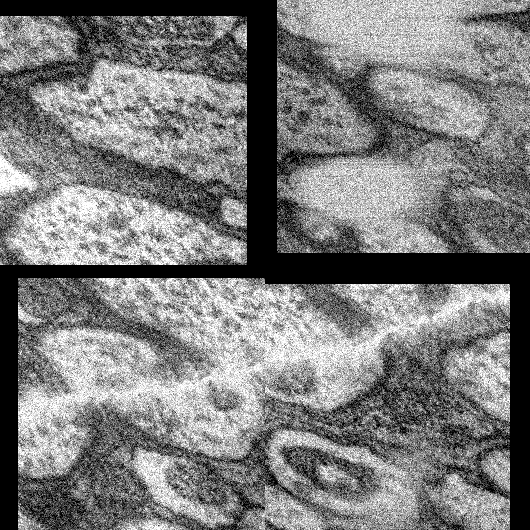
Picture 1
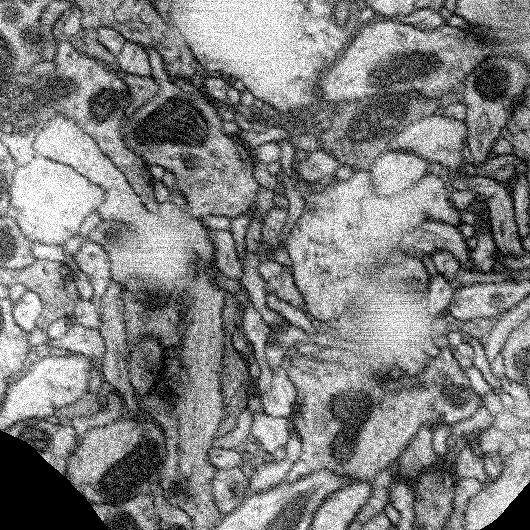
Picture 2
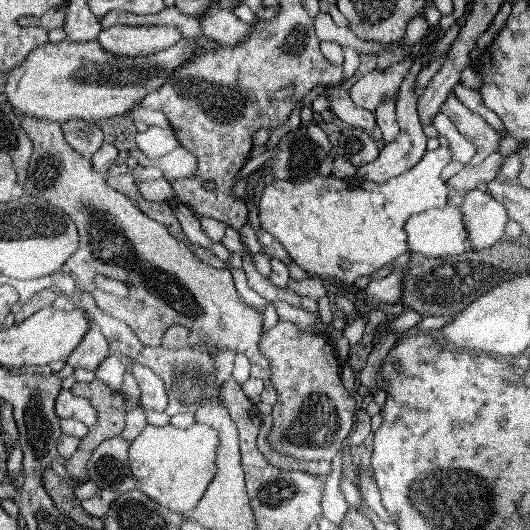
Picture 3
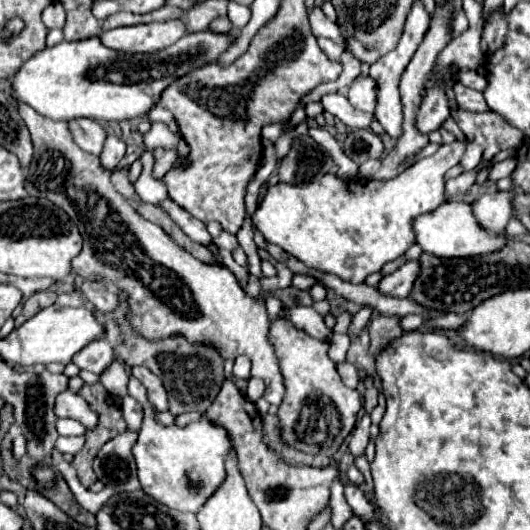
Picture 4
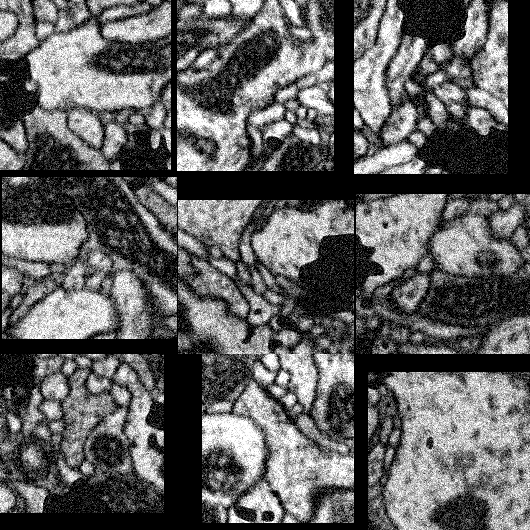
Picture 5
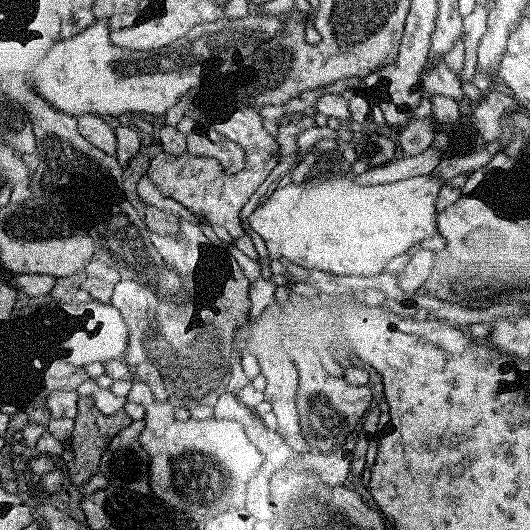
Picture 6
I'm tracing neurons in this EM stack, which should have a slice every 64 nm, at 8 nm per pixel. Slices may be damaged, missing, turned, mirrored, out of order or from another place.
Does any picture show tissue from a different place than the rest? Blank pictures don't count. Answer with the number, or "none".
1

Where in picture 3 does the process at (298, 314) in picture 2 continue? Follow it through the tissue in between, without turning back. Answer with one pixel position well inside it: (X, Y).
(247, 234)

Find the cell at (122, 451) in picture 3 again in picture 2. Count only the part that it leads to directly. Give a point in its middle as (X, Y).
(4, 245)

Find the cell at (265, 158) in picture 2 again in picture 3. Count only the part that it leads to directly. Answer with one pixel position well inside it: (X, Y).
(355, 331)

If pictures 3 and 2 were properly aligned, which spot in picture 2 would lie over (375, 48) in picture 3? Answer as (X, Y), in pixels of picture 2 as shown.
(498, 332)

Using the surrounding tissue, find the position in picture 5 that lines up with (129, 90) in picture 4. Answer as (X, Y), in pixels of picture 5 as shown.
(123, 83)

